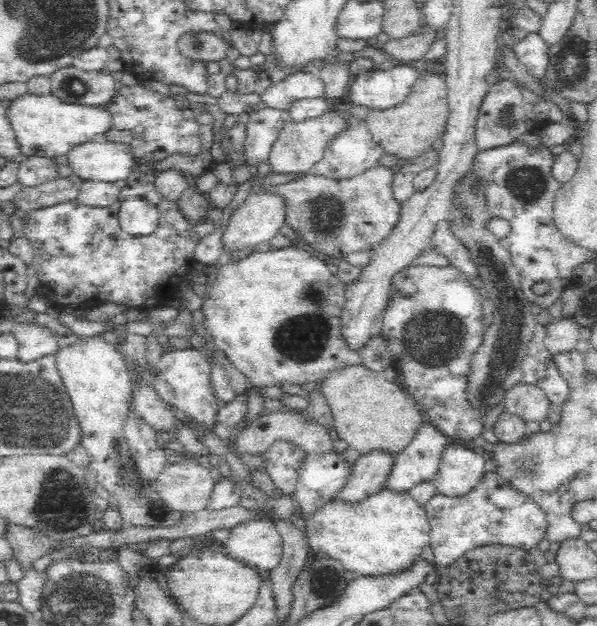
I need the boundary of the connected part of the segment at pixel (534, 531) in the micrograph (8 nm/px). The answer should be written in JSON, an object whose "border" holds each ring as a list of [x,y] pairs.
{"border":[[[495,472],[483,476],[481,482],[467,494],[462,494],[460,497],[449,497],[438,492],[423,507],[428,515],[428,524],[430,525],[428,542],[438,567],[448,565],[459,558],[463,552],[473,547],[499,543],[529,550],[545,537],[544,516],[539,512],[539,509],[535,508],[535,505],[527,500],[527,497],[520,496],[519,493],[501,481]]]}

